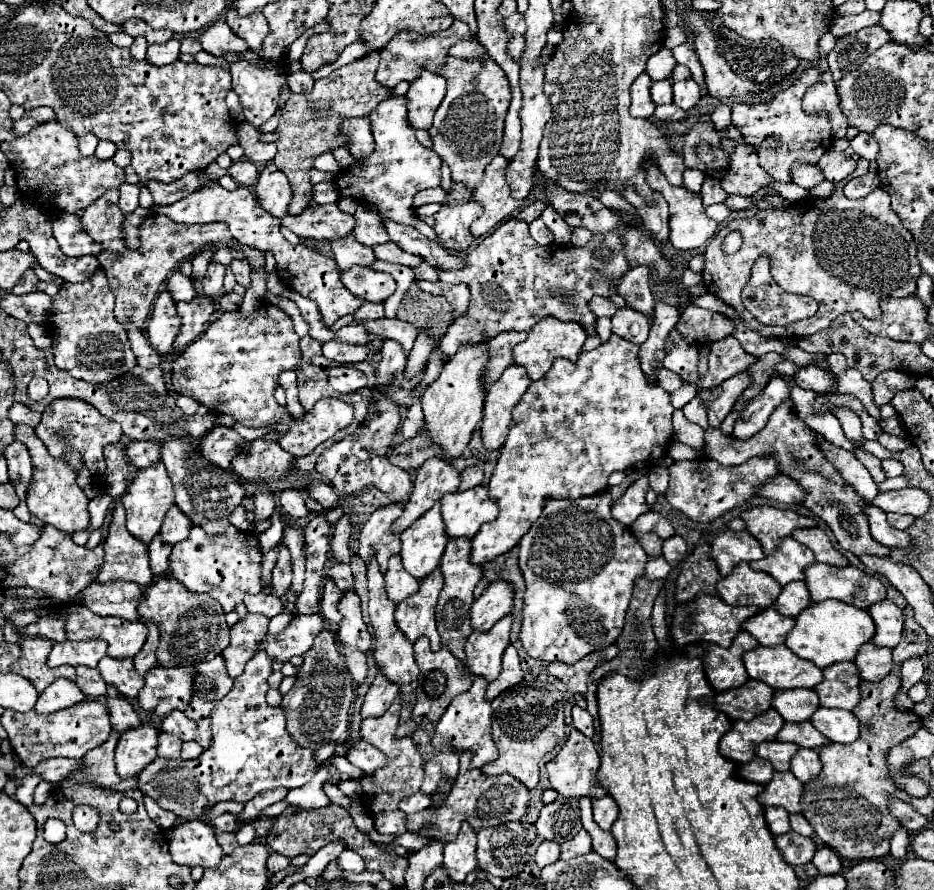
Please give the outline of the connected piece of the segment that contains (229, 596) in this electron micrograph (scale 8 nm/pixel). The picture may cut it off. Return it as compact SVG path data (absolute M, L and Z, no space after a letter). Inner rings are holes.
M194 525L188 539L174 545L170 573L174 579L184 583L188 591L208 593L222 605L224 613L230 613L246 593L262 591L260 561L262 551L258 547L258 539L250 531L240 531L230 525L228 531L220 535L206 535L200 527Z

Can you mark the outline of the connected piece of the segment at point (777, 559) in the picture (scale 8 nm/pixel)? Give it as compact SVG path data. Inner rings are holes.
M786 537L772 555L766 555L760 561L750 561L750 567L772 575L780 585L788 585L790 581L804 581L804 571L814 561L814 553L806 545Z

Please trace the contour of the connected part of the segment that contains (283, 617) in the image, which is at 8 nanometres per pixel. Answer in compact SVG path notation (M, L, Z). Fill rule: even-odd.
M288 611L272 617L272 619L270 619L270 625L268 625L268 635L278 635L280 631L284 631L284 629L288 627L288 623L292 621L292 617L294 617L294 615L288 613Z

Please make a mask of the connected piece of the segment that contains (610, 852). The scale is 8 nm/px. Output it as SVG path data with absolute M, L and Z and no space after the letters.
M588 797L580 799L580 813L582 813L582 825L584 825L584 829L592 837L594 851L598 855L602 855L604 859L614 859L616 857L616 841L612 839L612 835L608 831L602 831L594 823L594 819L592 819L592 807L590 807L590 799Z

